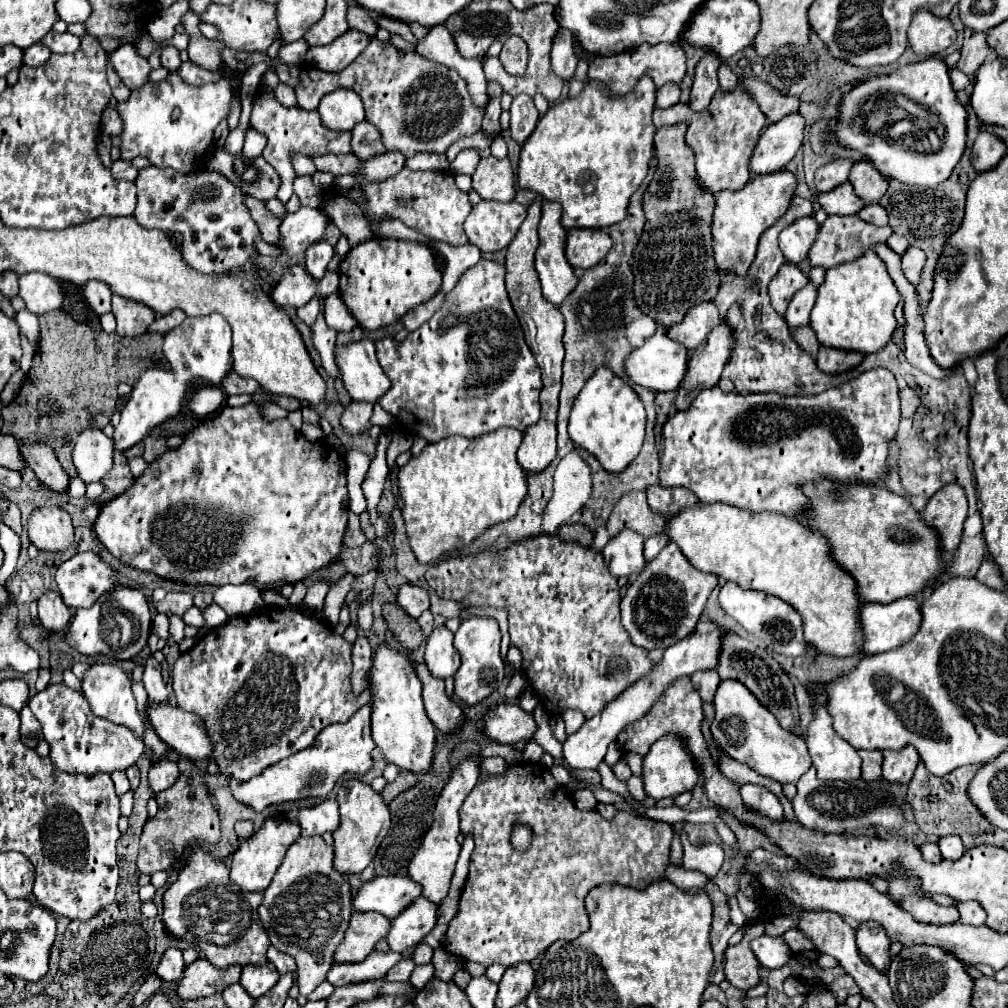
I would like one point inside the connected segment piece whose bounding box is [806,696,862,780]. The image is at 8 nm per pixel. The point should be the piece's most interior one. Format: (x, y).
(835, 759)

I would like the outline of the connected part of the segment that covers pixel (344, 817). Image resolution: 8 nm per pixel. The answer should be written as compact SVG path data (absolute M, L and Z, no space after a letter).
M348 780L340 786L338 796L340 804L340 826L334 830L334 870L340 874L358 874L374 858L382 838L390 830L390 812L388 804L382 800L380 792L374 792L370 784L360 780Z

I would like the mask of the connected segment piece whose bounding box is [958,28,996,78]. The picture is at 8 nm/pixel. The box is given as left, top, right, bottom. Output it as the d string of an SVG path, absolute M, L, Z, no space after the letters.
M966 28L964 30L964 46L962 46L962 56L958 62L958 70L962 70L968 78L974 78L976 70L986 62L994 60L996 54L992 48L986 44L986 32L976 32Z

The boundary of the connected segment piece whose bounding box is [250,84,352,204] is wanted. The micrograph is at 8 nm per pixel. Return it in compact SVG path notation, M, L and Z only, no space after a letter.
M260 84L258 88L258 94L254 98L254 110L252 110L252 118L250 118L252 126L266 134L268 138L268 144L266 144L266 150L264 150L264 158L276 168L276 172L280 174L282 178L282 190L278 190L276 198L286 204L292 196L292 182L296 178L294 174L294 168L292 168L292 162L290 162L290 154L292 152L300 152L304 156L318 156L318 154L350 154L352 148L350 148L350 140L352 140L352 134L350 132L336 132L336 130L330 130L326 126L322 126L320 122L320 116L318 112L304 112L302 108L286 108L282 106L276 98L274 98L274 92L268 90L264 84Z

